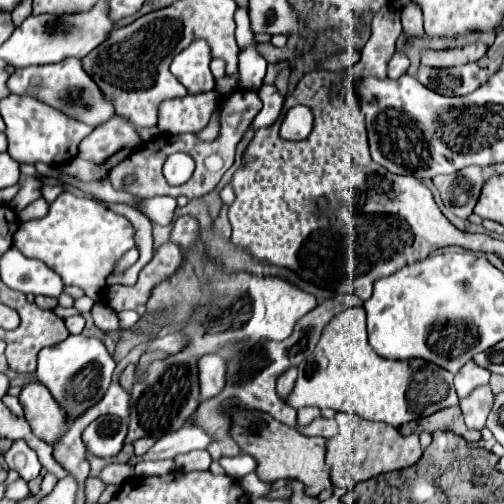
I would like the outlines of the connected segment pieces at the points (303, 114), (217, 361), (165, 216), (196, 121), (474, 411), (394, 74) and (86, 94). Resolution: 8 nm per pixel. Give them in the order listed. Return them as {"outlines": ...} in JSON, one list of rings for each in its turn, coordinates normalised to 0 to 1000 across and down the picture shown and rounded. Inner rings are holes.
{"outlines":[[[[609,210],[575,214],[556,246],[556,270],[563,278],[603,278],[619,260],[621,236],[619,220]]],[[[437,702],[397,706],[393,754],[397,754],[397,790],[401,794],[429,786],[448,758],[448,714]]],[[[310,389],[310,393],[290,393],[278,397],[274,417],[294,429],[302,440],[317,444],[317,448],[333,448],[345,433],[345,417],[349,417],[349,393],[337,389]]],[[[429,179],[401,187],[373,187],[365,194],[325,198],[315,208],[312,254],[317,266],[353,268],[397,262],[409,254],[421,222],[433,210],[437,190]]],[[[952,766],[940,778],[933,778],[929,790],[913,790],[913,813],[921,821],[929,849],[940,849],[940,853],[960,849],[964,825],[976,810],[976,790],[980,786],[972,766]]],[[[786,99],[782,111],[778,111],[778,123],[770,123],[770,155],[778,155],[778,159],[794,155],[794,151],[806,143],[810,127],[813,127],[813,123],[810,123],[806,107],[794,103],[794,99]]],[[[135,115],[115,127],[95,127],[95,131],[32,135],[32,143],[20,147],[20,155],[16,155],[16,179],[24,187],[67,190],[83,202],[95,202],[99,210],[107,210],[107,214],[123,218],[127,226],[135,226],[167,246],[179,246],[179,250],[198,250],[226,230],[226,210],[202,190],[198,175],[163,139],[159,119],[151,119],[151,115]]]]}

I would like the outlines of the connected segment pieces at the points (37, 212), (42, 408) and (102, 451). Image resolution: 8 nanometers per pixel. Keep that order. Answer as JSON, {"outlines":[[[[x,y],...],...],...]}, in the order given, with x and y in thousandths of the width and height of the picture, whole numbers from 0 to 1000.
{"outlines":[[[[79,393],[79,397],[56,405],[44,421],[36,421],[36,433],[40,433],[44,440],[52,440],[52,437],[67,437],[67,433],[83,433],[83,429],[95,421],[95,413],[99,413],[95,401],[91,401],[87,393]]],[[[60,758],[44,766],[40,806],[48,810],[48,829],[56,833],[63,857],[87,877],[107,881],[119,865],[135,857],[127,817],[79,758]]],[[[198,825],[175,841],[163,861],[171,893],[198,909],[222,909],[242,893],[250,869],[250,837],[234,825]]]]}

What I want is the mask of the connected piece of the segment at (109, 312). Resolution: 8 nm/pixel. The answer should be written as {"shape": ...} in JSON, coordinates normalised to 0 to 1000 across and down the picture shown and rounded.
{"shape":[[[190,599],[183,607],[183,631],[187,631],[187,643],[198,651],[198,655],[234,655],[234,627],[222,611],[206,607],[206,599]]]}

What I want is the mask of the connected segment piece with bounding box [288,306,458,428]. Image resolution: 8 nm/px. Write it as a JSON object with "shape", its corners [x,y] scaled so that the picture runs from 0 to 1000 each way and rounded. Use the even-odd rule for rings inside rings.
{"shape":[[[718,607],[690,611],[675,623],[667,623],[655,643],[643,651],[623,702],[591,722],[591,754],[587,766],[575,782],[575,806],[595,810],[595,806],[627,806],[627,810],[659,810],[667,817],[702,817],[726,833],[746,833],[746,837],[766,837],[778,841],[782,849],[798,845],[802,837],[829,833],[841,825],[861,821],[865,813],[905,806],[909,786],[905,774],[897,770],[897,742],[885,738],[881,730],[857,722],[857,718],[837,718],[837,714],[762,714],[750,706],[734,683],[726,679],[726,619]]]}

